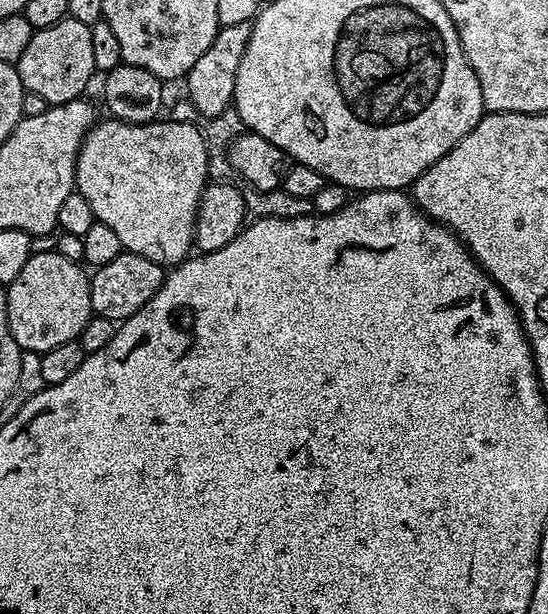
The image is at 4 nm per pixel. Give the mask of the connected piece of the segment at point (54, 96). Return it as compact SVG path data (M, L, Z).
M67 18L56 22L56 26L37 29L24 54L20 54L16 67L23 89L40 94L47 106L79 99L85 93L82 91L89 86L90 79L96 76L90 25Z

